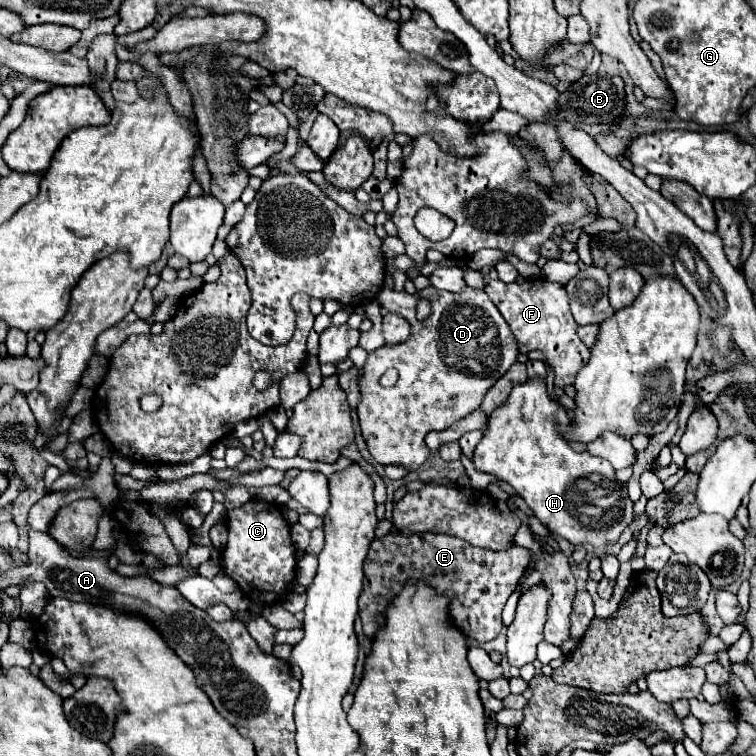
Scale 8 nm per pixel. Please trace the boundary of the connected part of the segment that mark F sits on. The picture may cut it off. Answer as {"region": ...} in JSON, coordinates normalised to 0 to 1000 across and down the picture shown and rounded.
{"region":[[[717,366],[709,372],[693,372],[693,374],[667,374],[661,369],[643,374],[643,388],[648,398],[659,406],[669,427],[675,430],[683,451],[688,454],[688,467],[701,467],[706,462],[714,462],[725,483],[735,493],[735,509],[749,512],[757,509],[762,501],[762,493],[767,485],[778,478],[780,462],[770,456],[770,451],[762,443],[762,425],[751,406],[751,393],[746,385],[746,377],[741,374],[725,374]]]}

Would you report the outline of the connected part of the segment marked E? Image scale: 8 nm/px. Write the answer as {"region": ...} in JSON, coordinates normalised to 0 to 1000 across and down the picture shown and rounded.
{"region":[[[561,705],[561,708],[511,708],[505,713],[495,713],[489,721],[489,729],[484,734],[481,742],[481,779],[476,787],[476,819],[481,827],[481,837],[487,843],[492,843],[508,824],[508,808],[516,800],[519,790],[524,784],[529,784],[532,774],[537,771],[537,766],[550,763],[550,766],[561,766],[563,771],[574,774],[574,779],[585,787],[593,787],[595,795],[595,816],[598,821],[614,835],[614,840],[624,848],[640,851],[640,848],[651,848],[659,843],[659,837],[664,835],[667,824],[664,824],[664,803],[669,798],[669,792],[675,790],[675,784],[683,779],[685,766],[690,763],[693,753],[701,745],[701,729],[685,721],[677,721],[669,729],[648,729],[648,726],[635,726],[635,724],[624,724],[616,716],[608,716],[606,710],[595,710],[595,708],[577,708],[577,705]]]}

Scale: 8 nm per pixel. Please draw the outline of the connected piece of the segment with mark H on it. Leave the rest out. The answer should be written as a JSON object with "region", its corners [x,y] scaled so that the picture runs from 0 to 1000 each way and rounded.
{"region":[[[704,499],[696,507],[688,507],[677,515],[672,530],[653,541],[646,552],[646,562],[640,567],[640,578],[630,589],[627,615],[638,626],[648,626],[661,631],[698,665],[712,689],[728,700],[733,708],[746,710],[749,716],[767,721],[780,718],[786,724],[799,724],[804,718],[817,716],[823,702],[836,692],[836,663],[831,657],[828,642],[820,639],[812,628],[812,618],[780,599],[762,599],[735,570],[735,562],[751,562],[751,546],[746,538],[728,528],[722,517],[722,504],[717,499]]]}

